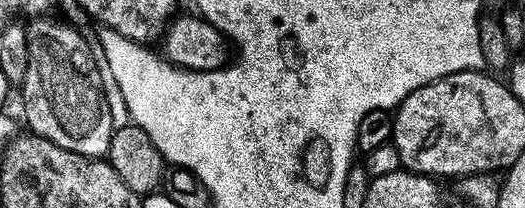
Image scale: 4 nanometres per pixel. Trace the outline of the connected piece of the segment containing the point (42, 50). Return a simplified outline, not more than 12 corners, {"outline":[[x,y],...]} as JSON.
{"outline":[[27,26],[26,127],[104,159],[115,121],[75,27]]}

